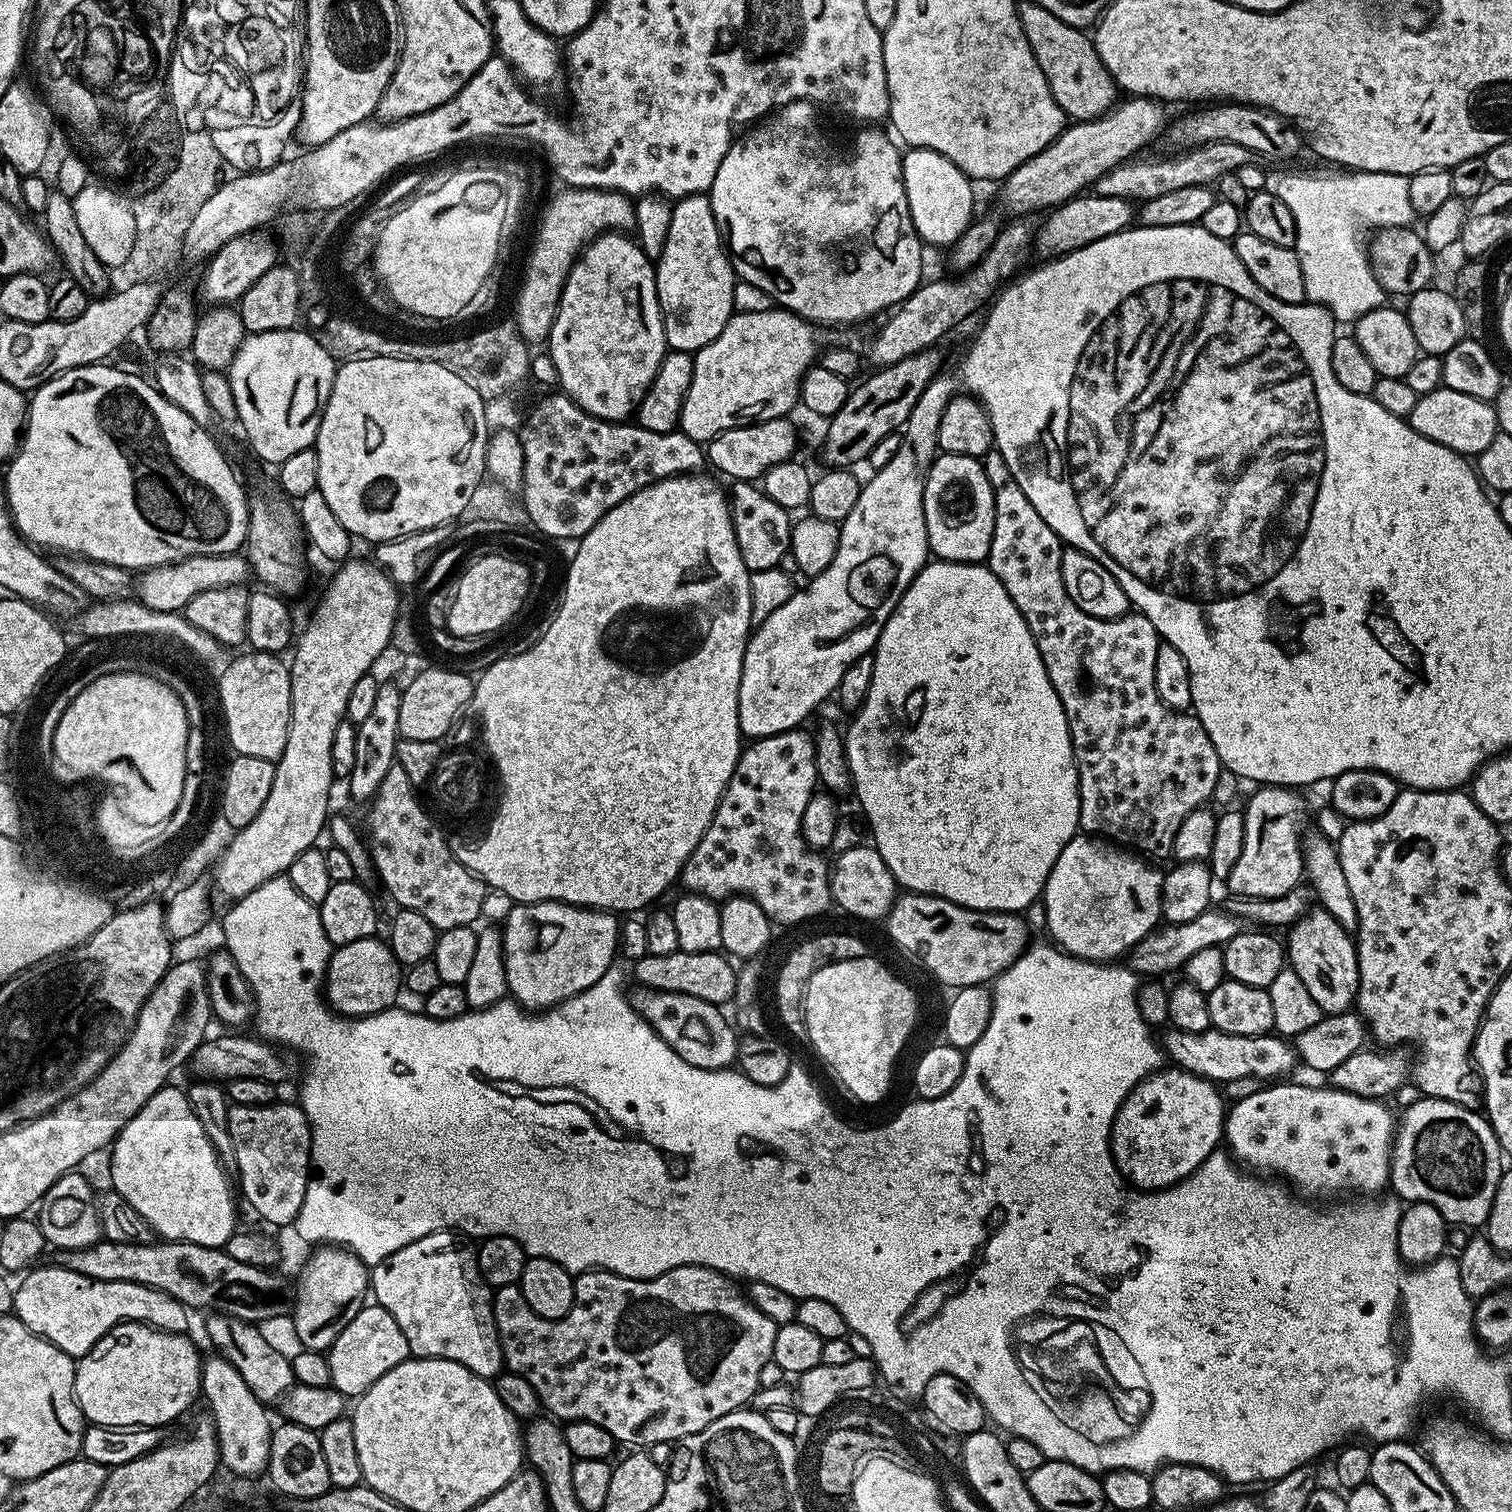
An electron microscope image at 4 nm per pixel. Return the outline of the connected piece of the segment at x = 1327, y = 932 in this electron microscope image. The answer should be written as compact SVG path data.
M1312 906L1287 929L1286 964L1298 974L1310 998L1318 1002L1325 1016L1337 1016L1349 1011L1356 1003L1358 990L1358 954L1353 937L1324 908Z

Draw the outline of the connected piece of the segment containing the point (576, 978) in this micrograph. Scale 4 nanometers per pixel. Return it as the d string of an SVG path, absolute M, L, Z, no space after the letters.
M543 900L537 904L517 904L511 905L512 909L508 912L508 917L504 920L504 928L502 927L502 935L504 938L504 965L506 966L506 982L511 999L517 1004L529 1010L547 1010L556 1004L560 1004L564 1000L568 1000L574 994L578 994L582 990L586 990L590 986L594 986L594 982L598 982L598 978L609 975L608 967L612 964L612 959L617 959L618 945L620 943L620 924L617 917L610 912L601 912L599 908L580 908L577 904L559 904L557 900Z

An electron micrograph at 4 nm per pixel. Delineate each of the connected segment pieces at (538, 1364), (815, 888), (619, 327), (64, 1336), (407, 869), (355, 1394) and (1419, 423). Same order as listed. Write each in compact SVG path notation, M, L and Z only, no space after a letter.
M683 1264L674 1270L666 1270L666 1274L658 1274L658 1278L650 1278L649 1280L635 1280L613 1272L593 1270L579 1273L575 1277L572 1309L561 1320L544 1320L538 1314L534 1314L534 1310L530 1310L530 1306L526 1306L526 1298L522 1298L519 1284L495 1289L492 1294L492 1309L507 1371L518 1374L530 1382L530 1386L536 1391L543 1411L548 1411L545 1413L549 1417L560 1422L573 1420L594 1422L594 1426L602 1426L602 1430L606 1430L621 1445L648 1446L644 1444L668 1443L671 1445L690 1434L698 1434L698 1430L706 1430L706 1426L710 1426L710 1422L718 1422L718 1418L722 1418L726 1414L741 1411L760 1388L758 1374L762 1370L762 1366L766 1366L766 1362L772 1358L778 1326L774 1322L770 1322L770 1318L766 1318L766 1314L762 1314L762 1310L758 1310L758 1306L751 1304L745 1289L739 1288L736 1284L739 1283L733 1277L697 1264Z
M793 730L761 736L741 751L738 766L718 802L716 817L710 822L702 842L690 854L680 871L679 883L690 892L723 902L729 896L748 896L768 915L768 919L780 924L800 924L812 920L833 907L832 887L828 881L829 861L824 861L819 851L806 848L800 833L802 810L817 791L818 781L814 770L814 744L811 735L804 730Z
M620 230L604 232L595 240L590 241L583 253L577 256L560 295L556 317L546 341L546 351L550 358L554 358L554 366L558 370L558 378L560 379L559 387L562 389L563 395L568 396L579 408L594 414L596 418L617 422L627 421L635 413L636 407L642 402L646 390L650 390L650 386L660 369L660 364L664 361L666 345L664 343L664 319L660 313L658 290L656 289L656 270L653 261L649 260L648 255L631 235Z
M59 1266L40 1267L33 1267L23 1277L25 1280L15 1285L14 1314L31 1332L46 1338L70 1357L84 1356L119 1324L149 1324L159 1332L189 1331L189 1309L162 1290L138 1282L102 1282Z
M400 764L390 766L390 774L382 778L382 786L378 786L376 795L370 801L370 807L372 809L368 812L368 836L366 832L370 862L378 875L378 880L380 876L385 890L397 900L397 905L422 914L422 918L426 918L426 922L433 924L437 930L475 925L475 920L484 908L486 885L464 865L463 860L459 860L451 853L439 824L429 815L417 789L412 786L410 778L406 778L406 770L402 770Z
M372 1302L354 1314L350 1322L326 1351L330 1366L331 1386L345 1398L359 1398L363 1392L370 1390L382 1374L394 1370L403 1360L409 1359L406 1334L394 1322L394 1317L381 1304Z
M1443 386L1430 390L1425 396L1417 396L1414 410L1410 410L1406 419L1410 427L1422 434L1422 438L1430 438L1430 442L1438 442L1465 458L1479 456L1498 435L1496 410L1489 401L1470 398L1470 394Z

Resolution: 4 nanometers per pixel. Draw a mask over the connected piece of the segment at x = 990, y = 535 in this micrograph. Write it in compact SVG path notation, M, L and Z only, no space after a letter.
M945 452L927 465L924 513L928 551L935 559L963 564L987 561L990 542L994 538L994 490L990 478L986 478L983 463L977 457Z

